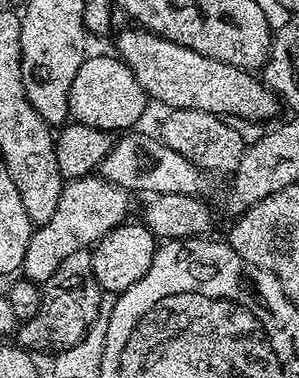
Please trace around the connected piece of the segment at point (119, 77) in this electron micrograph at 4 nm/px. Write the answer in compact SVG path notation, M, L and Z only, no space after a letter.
M88 56L81 63L81 71L73 79L73 87L69 87L70 116L78 124L106 129L108 131L131 131L143 117L143 112L149 106L149 98L143 92L141 83L129 71L129 67L118 56L95 57Z

